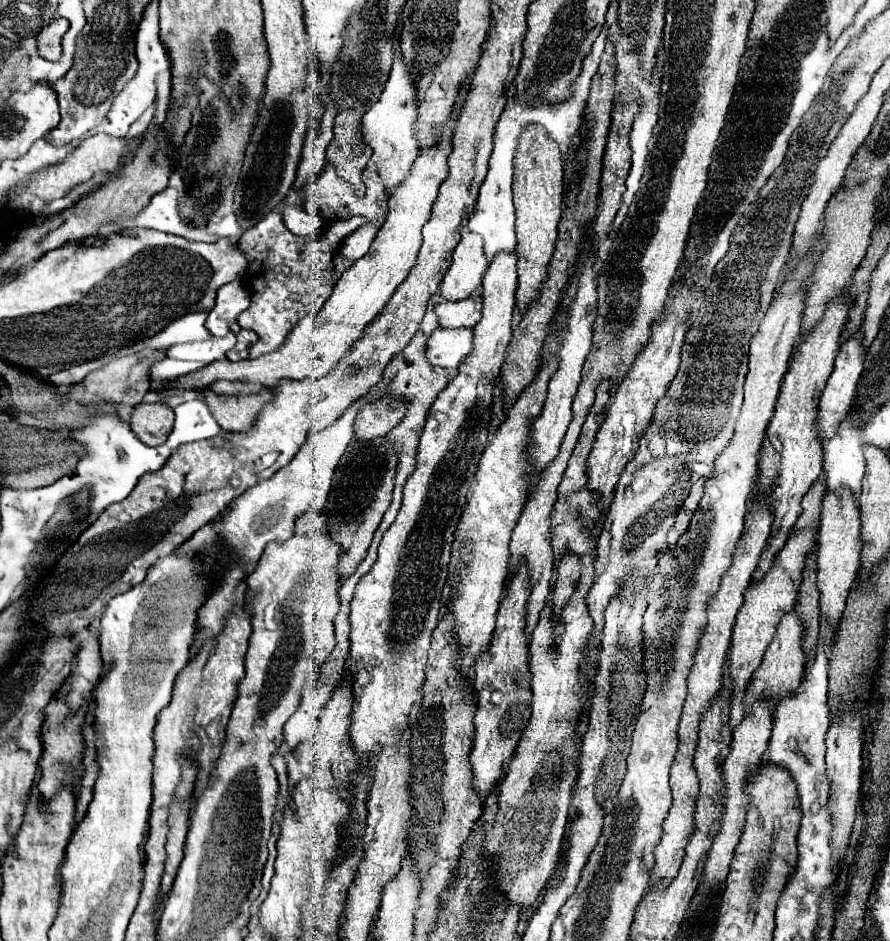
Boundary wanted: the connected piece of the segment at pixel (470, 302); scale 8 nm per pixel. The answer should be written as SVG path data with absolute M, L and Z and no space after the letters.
M468 297L458 303L438 303L434 307L434 313L440 321L440 327L444 329L462 329L462 327L474 327L480 319L482 299Z

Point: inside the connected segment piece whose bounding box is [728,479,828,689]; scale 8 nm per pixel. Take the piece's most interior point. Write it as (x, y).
(765, 603)

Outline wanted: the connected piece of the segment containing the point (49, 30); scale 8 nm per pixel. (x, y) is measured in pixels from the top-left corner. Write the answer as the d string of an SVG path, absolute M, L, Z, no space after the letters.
M54 19L50 25L46 25L38 33L36 41L38 41L40 57L50 59L50 61L58 61L60 59L60 53L62 53L60 41L62 41L62 35L66 33L66 29L68 29L66 19Z

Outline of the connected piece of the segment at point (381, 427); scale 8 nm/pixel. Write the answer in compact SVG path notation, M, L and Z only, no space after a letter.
M382 397L374 403L366 403L356 415L354 435L364 441L382 437L400 423L402 415L404 403L396 401L394 397Z

